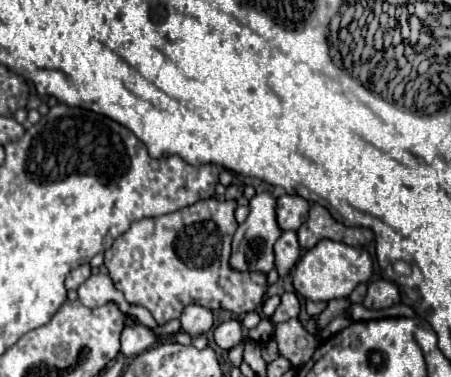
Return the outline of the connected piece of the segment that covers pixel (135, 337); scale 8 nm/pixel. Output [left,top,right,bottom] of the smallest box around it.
[120,324,166,358]

